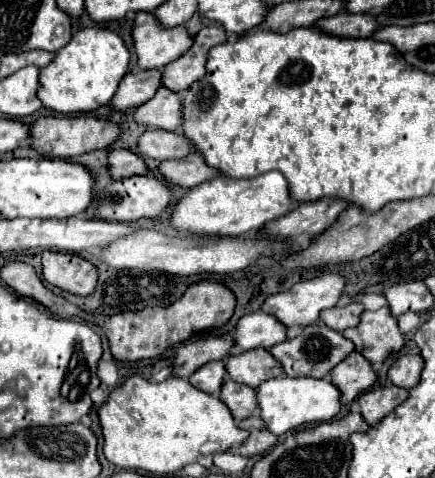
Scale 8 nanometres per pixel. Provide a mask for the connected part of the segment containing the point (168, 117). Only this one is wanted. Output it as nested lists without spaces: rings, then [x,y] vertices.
[[[159,87],[155,97],[143,103],[133,117],[137,123],[147,125],[149,129],[175,131],[181,123],[181,99],[177,93]]]

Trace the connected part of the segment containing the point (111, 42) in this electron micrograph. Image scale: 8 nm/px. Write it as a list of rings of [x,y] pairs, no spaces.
[[[77,29],[71,41],[55,53],[53,61],[41,69],[39,73],[39,89],[37,97],[41,99],[45,109],[63,113],[63,115],[79,115],[99,109],[107,105],[115,95],[119,81],[127,73],[129,51],[123,39],[109,29]]]

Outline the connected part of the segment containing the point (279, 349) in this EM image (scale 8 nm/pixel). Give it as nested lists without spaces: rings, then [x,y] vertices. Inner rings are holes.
[[[309,325],[301,331],[301,335],[297,335],[291,341],[283,341],[275,347],[271,347],[269,351],[275,355],[275,359],[283,365],[285,375],[287,377],[315,377],[315,379],[329,379],[331,371],[335,365],[339,365],[351,351],[353,351],[353,343],[349,343],[349,339],[343,337],[343,333],[337,333],[329,327],[317,327],[317,325]]]

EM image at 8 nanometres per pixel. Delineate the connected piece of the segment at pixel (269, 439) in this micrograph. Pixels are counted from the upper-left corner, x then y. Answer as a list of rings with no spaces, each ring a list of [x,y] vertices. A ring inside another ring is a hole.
[[[257,413],[251,415],[251,417],[247,417],[247,419],[243,419],[239,423],[239,427],[247,429],[251,435],[249,435],[249,439],[243,445],[231,449],[237,455],[245,455],[245,457],[263,455],[265,451],[269,451],[273,445],[279,443],[277,435],[273,435],[271,431],[265,431],[265,423],[261,423],[261,417]]]

